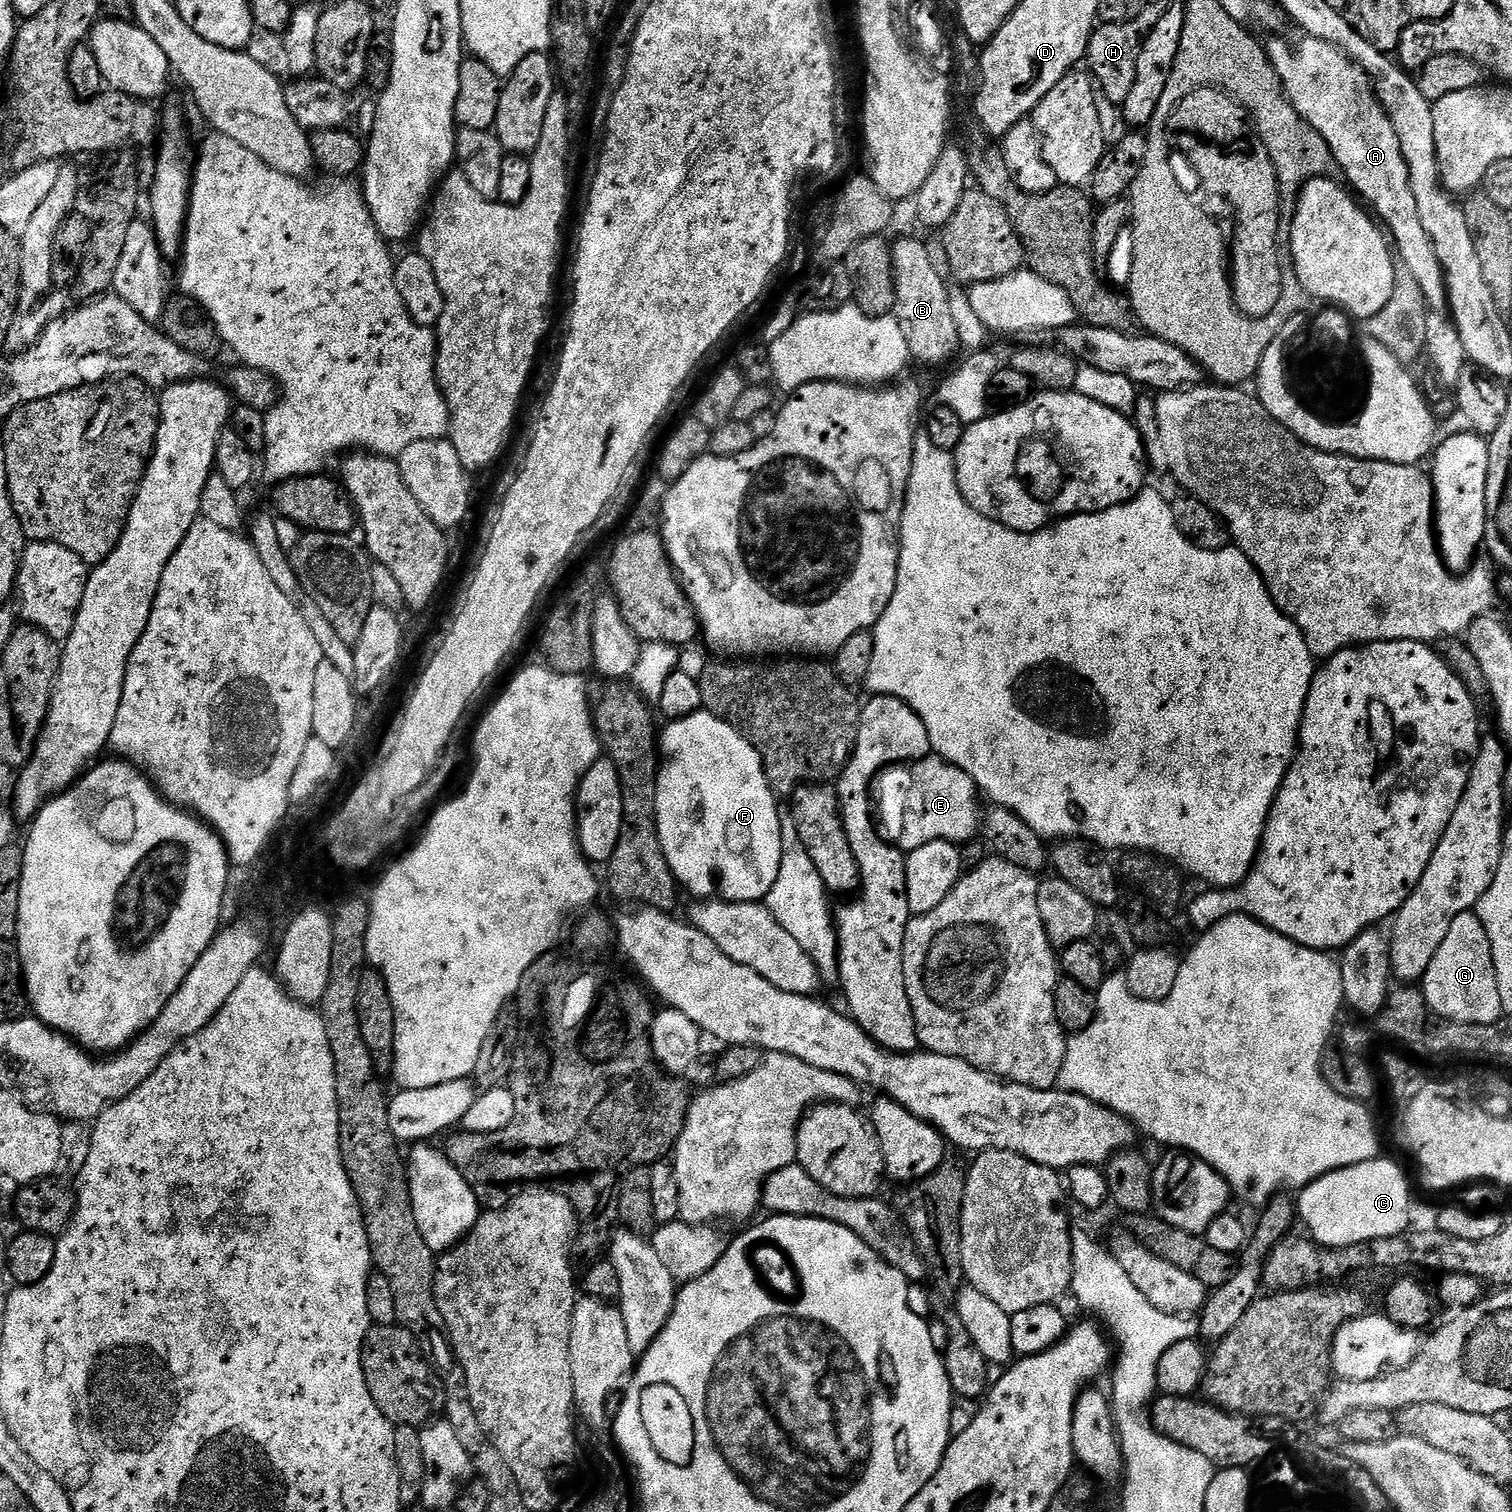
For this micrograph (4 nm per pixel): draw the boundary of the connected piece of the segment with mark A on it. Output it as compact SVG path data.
M1305 35L1301 39L1293 48L1287 48L1280 40L1266 48L1285 96L1302 119L1318 134L1322 134L1336 159L1337 169L1341 173L1344 171L1345 178L1356 187L1355 195L1365 205L1372 204L1371 211L1384 219L1383 227L1398 258L1407 265L1421 287L1427 307L1432 310L1443 309L1448 303L1444 270L1418 218L1406 159L1399 149L1398 135L1386 110L1373 96L1367 74L1339 48L1312 36Z

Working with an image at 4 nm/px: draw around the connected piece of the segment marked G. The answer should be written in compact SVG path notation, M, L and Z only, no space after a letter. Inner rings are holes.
M1469 910L1458 914L1458 918L1454 918L1454 922L1450 922L1450 928L1446 930L1446 938L1442 938L1442 942L1424 974L1422 991L1429 1009L1441 1020L1453 1020L1459 1024L1497 1024L1505 1015L1498 990L1498 978L1492 961L1490 940L1482 922L1476 917L1475 911Z

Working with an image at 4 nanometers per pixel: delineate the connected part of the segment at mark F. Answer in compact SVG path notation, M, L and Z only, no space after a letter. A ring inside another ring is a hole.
M707 710L673 719L668 725L664 732L668 761L656 776L654 827L675 883L696 896L704 896L700 898L719 898L734 904L763 901L770 886L774 886L774 878L778 878L784 851L780 833L782 812L776 809L777 797L768 783L756 745L740 729Z

